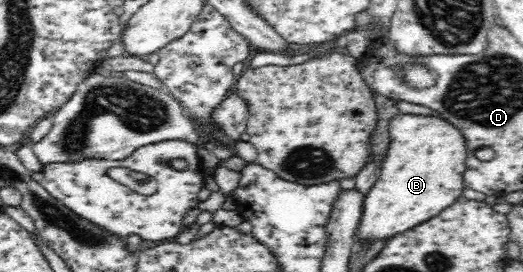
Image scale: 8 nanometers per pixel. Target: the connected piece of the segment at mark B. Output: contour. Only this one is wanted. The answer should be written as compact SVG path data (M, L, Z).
M400 113L389 121L390 146L380 165L377 182L369 189L363 202L362 219L357 229L357 239L368 243L372 239L390 239L406 229L439 215L460 199L465 185L467 147L466 138L440 115L412 115Z

